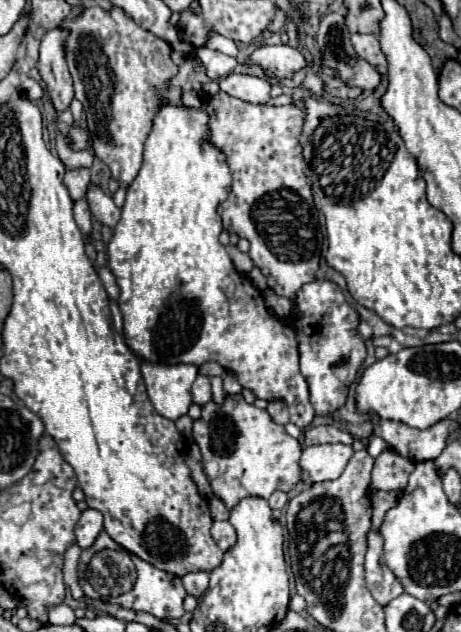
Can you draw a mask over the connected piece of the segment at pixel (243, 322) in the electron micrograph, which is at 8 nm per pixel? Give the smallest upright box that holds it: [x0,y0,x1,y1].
[107,104,315,428]

